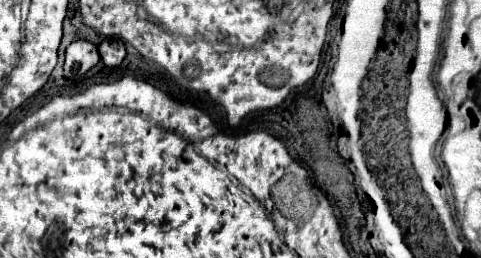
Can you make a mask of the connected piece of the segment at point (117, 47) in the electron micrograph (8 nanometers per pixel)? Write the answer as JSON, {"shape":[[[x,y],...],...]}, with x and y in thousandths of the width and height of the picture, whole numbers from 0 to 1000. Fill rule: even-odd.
{"shape":[[[241,147],[212,155],[208,178],[204,178],[204,194],[208,194],[212,240],[216,240],[220,256],[229,256],[229,264],[245,256],[245,248],[258,233],[258,217],[262,217],[258,163],[254,163],[254,155],[241,155]]]}

